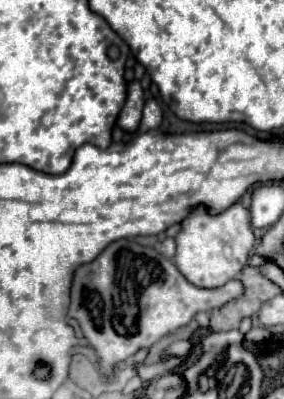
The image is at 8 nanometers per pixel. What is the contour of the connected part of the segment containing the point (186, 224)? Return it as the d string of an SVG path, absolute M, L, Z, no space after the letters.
M233 203L219 215L211 215L205 205L197 205L181 221L181 231L175 235L177 251L175 265L197 287L221 287L245 267L249 251L255 245L249 211L241 203Z

